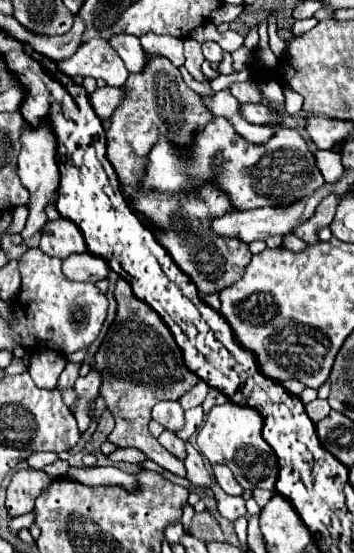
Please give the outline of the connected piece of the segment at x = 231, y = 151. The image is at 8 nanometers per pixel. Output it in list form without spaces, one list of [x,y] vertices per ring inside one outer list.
[[[216,116],[192,134],[188,146],[172,144],[166,136],[160,136],[148,152],[148,164],[140,178],[138,192],[192,196],[206,184],[214,184],[226,192],[234,210],[252,210],[260,206],[290,206],[322,188],[324,178],[316,166],[314,150],[296,128],[280,126],[266,144],[252,144],[234,130],[228,118]]]

